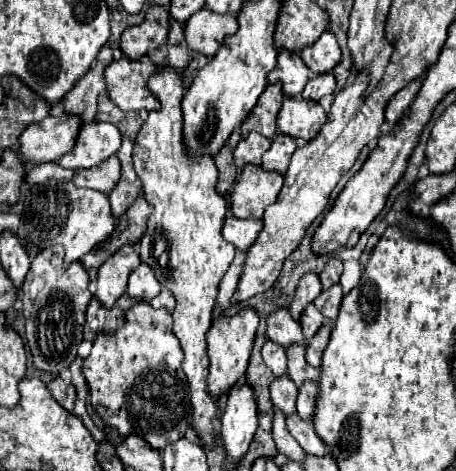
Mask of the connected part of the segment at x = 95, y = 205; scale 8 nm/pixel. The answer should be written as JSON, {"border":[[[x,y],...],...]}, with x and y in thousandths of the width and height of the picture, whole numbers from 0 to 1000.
{"border":[[[103,384],[90,393],[68,393],[68,410],[55,427],[55,448],[46,452],[46,478],[37,503],[55,520],[68,546],[112,520],[143,524],[143,563],[173,554],[213,516],[235,512],[252,486],[252,461],[243,452],[243,431],[230,410],[164,397],[160,384]]]}

